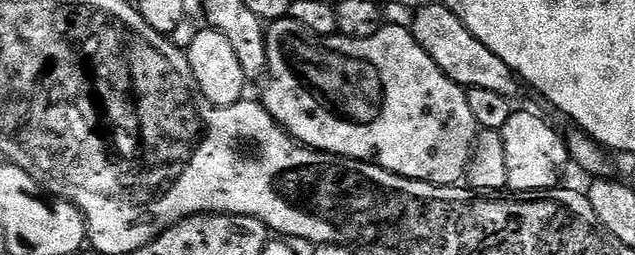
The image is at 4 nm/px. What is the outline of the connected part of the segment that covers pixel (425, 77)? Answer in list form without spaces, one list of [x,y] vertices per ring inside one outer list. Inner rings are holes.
[[[287,16],[269,23],[265,31],[268,77],[265,79],[266,87],[262,90],[260,102],[293,141],[308,146],[311,150],[321,150],[323,154],[336,154],[339,158],[369,160],[388,172],[399,174],[402,178],[415,178],[417,182],[427,182],[433,186],[456,186],[465,179],[470,158],[479,141],[478,134],[480,135],[476,116],[472,116],[472,108],[468,108],[467,91],[457,86],[447,74],[440,72],[440,68],[436,68],[432,56],[428,56],[428,52],[424,52],[424,48],[416,44],[414,35],[407,27],[386,24],[380,32],[376,32],[376,36],[368,36],[368,40],[352,40],[341,36],[319,38],[316,34],[309,34],[300,24],[296,24]]]

